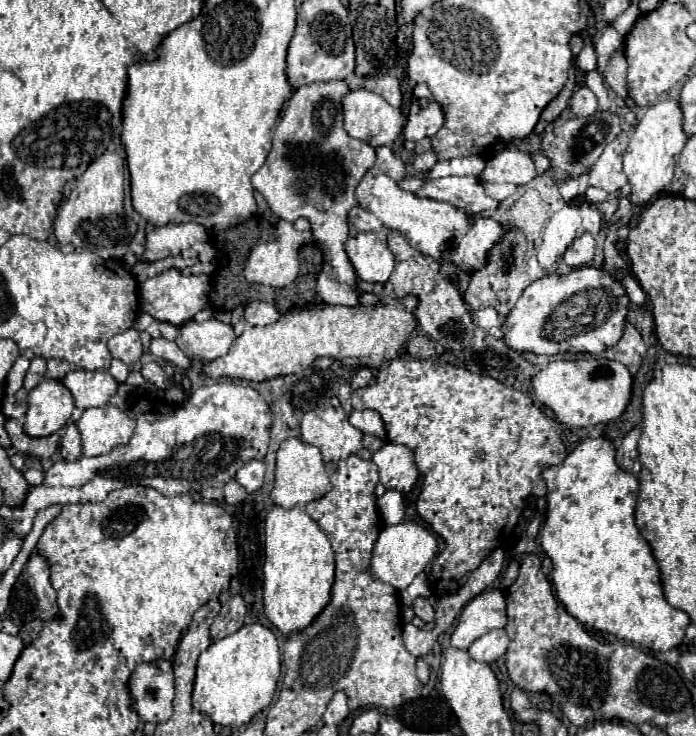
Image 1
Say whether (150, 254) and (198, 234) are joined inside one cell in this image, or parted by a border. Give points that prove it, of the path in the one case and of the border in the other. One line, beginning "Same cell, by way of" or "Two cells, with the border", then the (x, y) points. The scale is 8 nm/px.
Same cell, by way of (193, 233)

